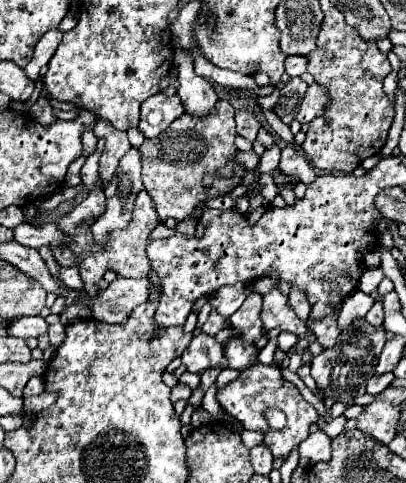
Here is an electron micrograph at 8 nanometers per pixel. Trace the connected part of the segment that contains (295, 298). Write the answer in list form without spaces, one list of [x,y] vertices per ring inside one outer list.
[[[296,287],[290,289],[290,305],[294,307],[296,315],[298,315],[302,321],[306,321],[306,319],[310,317],[312,303],[308,301],[308,297],[306,297],[306,293],[304,293],[302,289],[296,289]]]

